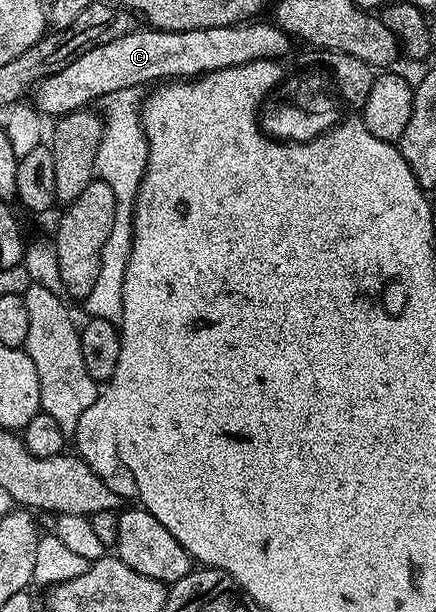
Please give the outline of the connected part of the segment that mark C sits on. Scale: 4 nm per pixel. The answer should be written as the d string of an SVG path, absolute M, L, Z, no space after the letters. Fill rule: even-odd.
M259 22L180 32L166 32L150 26L136 27L124 36L80 51L79 57L69 62L65 70L39 81L39 85L33 89L34 107L44 117L60 118L70 112L86 109L90 100L98 101L115 90L138 89L139 84L154 85L172 78L198 78L209 72L258 60L282 61L283 55L293 45L292 37L282 32L274 22L255 23Z

